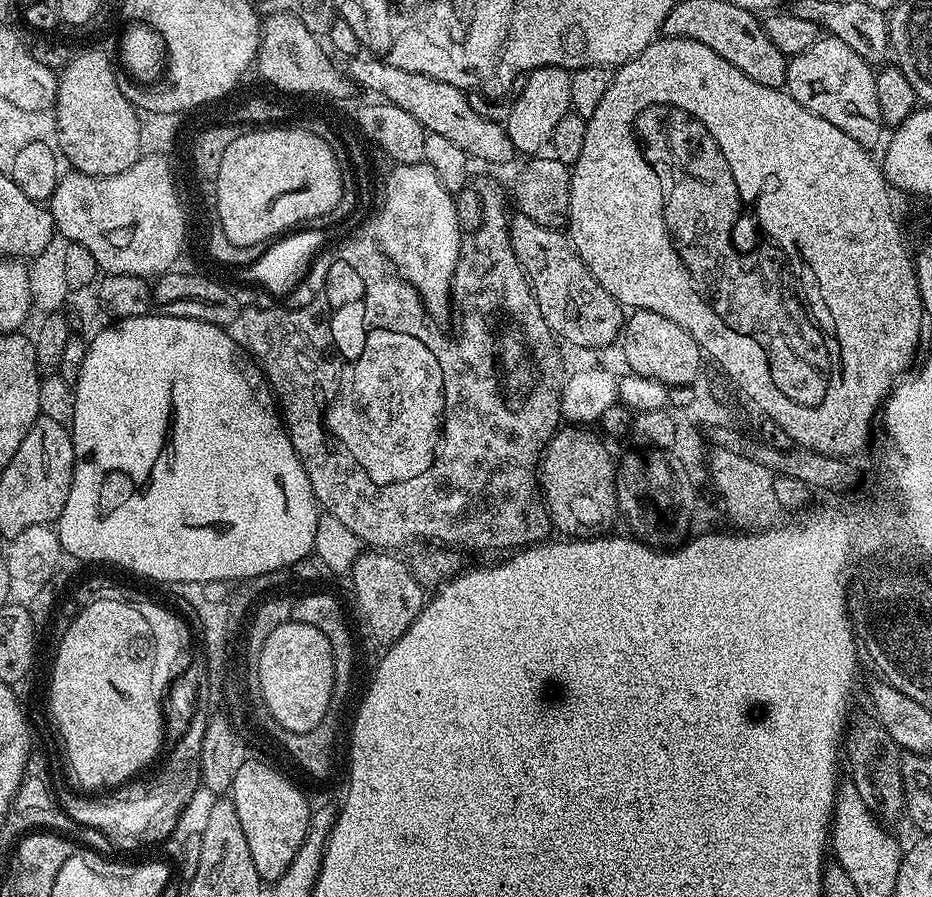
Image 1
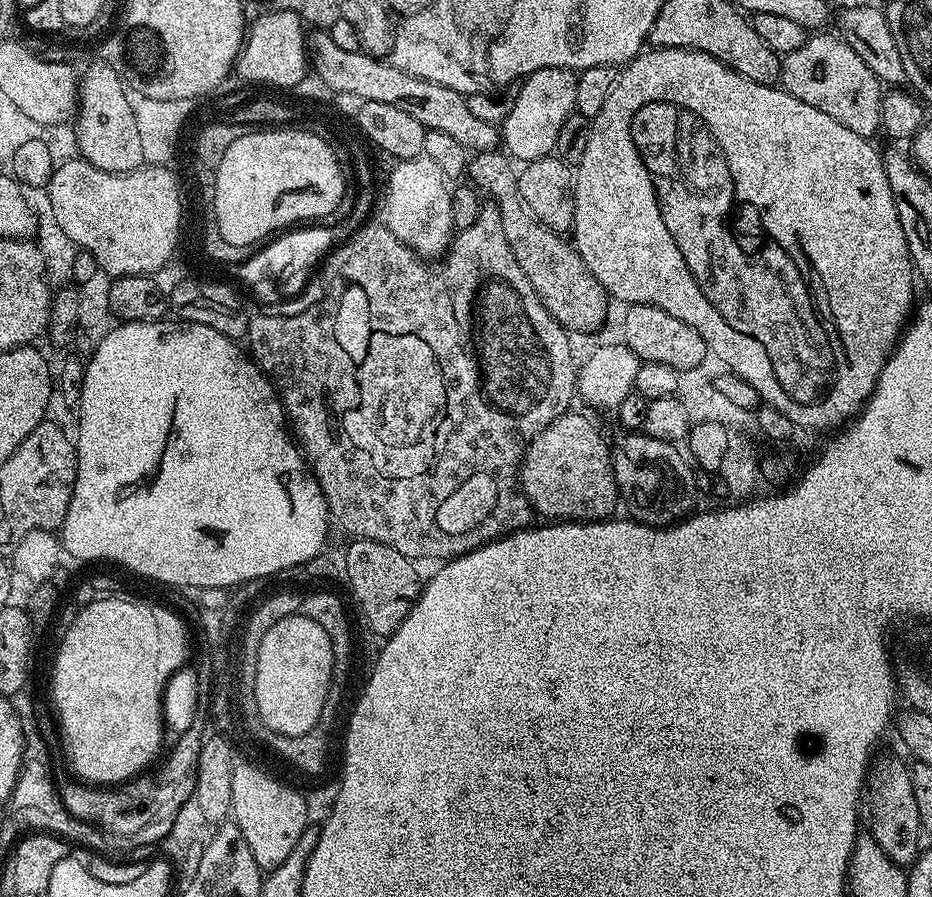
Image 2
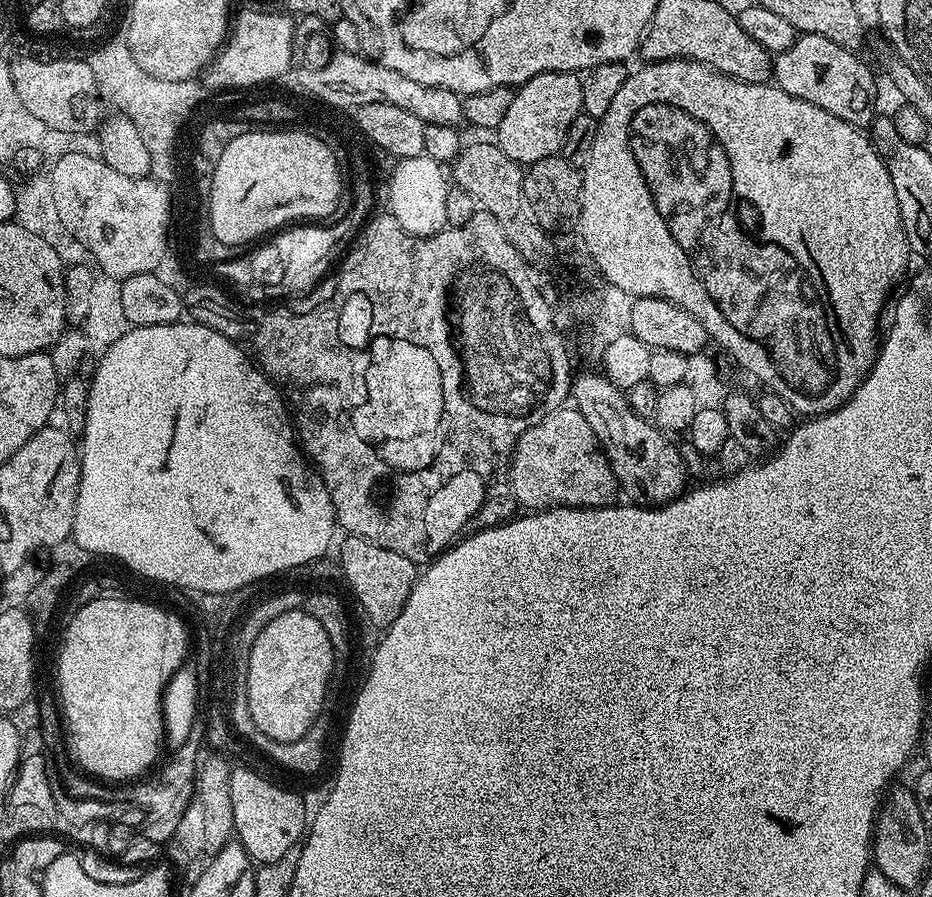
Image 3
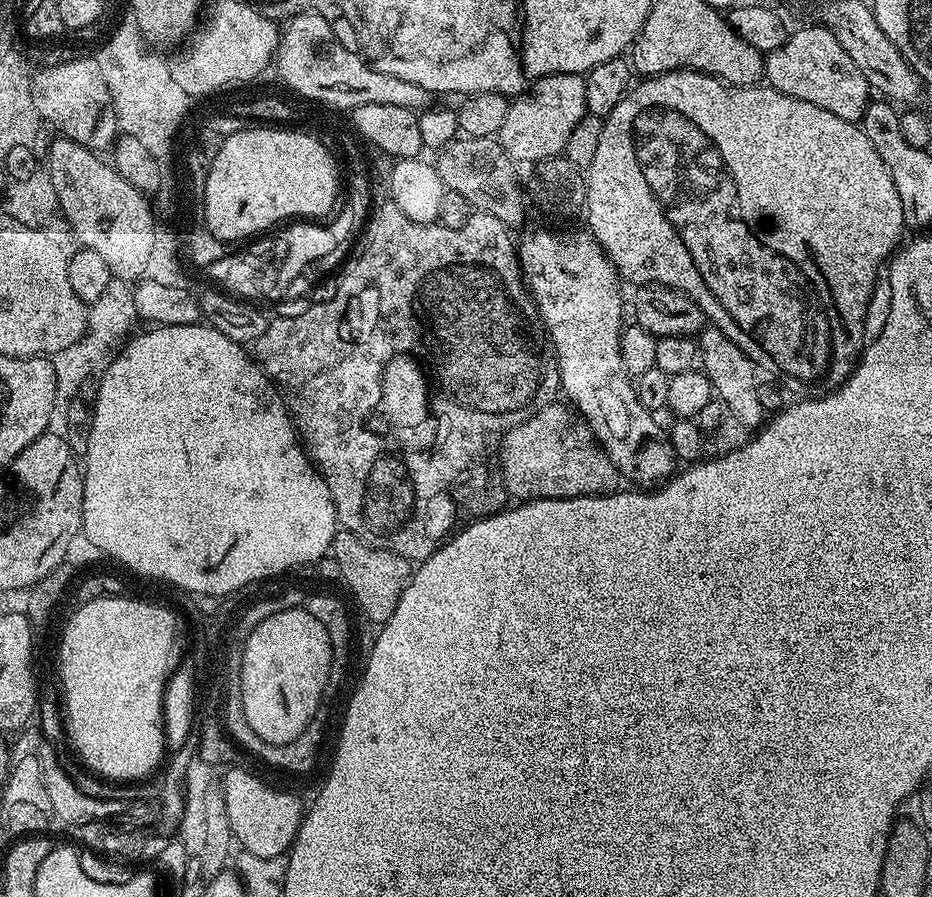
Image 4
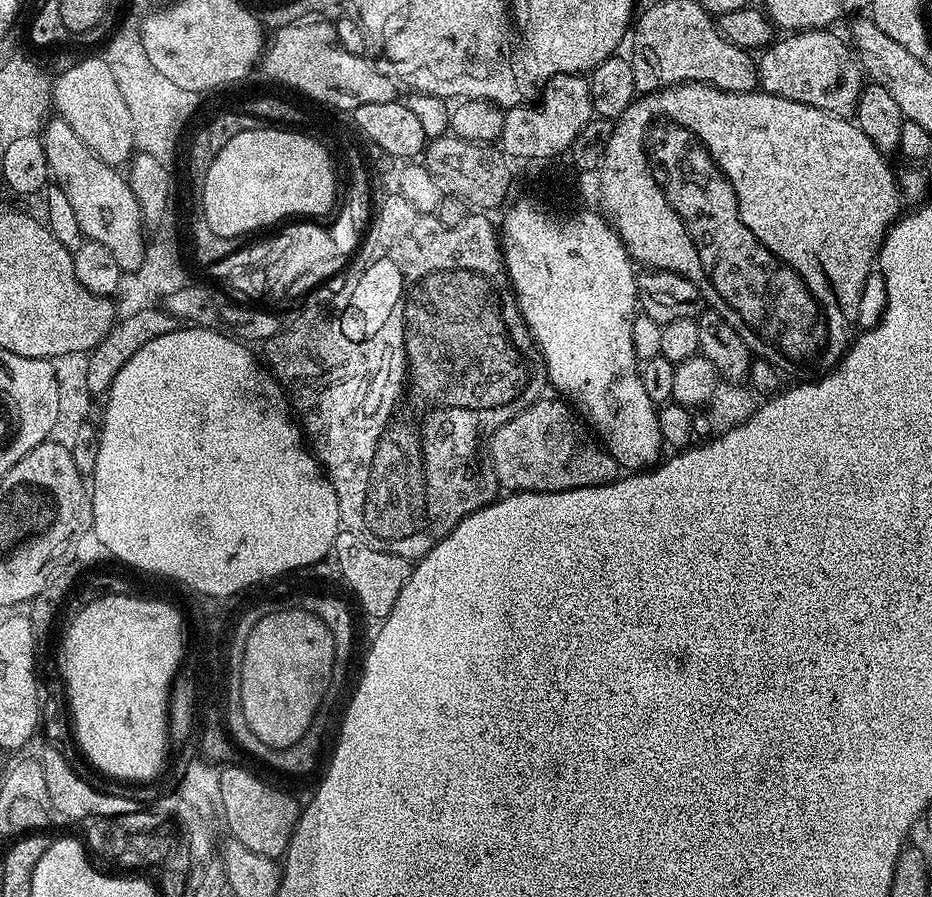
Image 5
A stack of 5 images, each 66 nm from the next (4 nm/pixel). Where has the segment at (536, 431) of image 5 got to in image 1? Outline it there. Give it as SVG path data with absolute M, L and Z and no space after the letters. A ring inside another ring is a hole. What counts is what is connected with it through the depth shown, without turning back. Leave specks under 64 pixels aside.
M564 426L548 442L542 453L538 469L540 490L545 506L548 507L548 518L557 533L568 538L587 538L603 536L613 531L612 523L618 520L616 506L616 466L612 452L592 433L588 426Z

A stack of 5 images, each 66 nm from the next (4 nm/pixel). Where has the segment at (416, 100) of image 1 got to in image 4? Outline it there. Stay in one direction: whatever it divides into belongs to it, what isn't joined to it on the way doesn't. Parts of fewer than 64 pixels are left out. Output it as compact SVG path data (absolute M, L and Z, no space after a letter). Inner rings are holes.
M298 14L287 23L280 33L280 47L276 49L275 59L279 62L285 79L293 87L309 96L330 100L329 109L351 110L366 106L366 102L379 102L423 110L433 103L433 93L422 86L414 86L414 82L406 82L403 78L394 78L394 74L382 74L382 70L373 68L360 52L351 52L338 46L330 21L322 18L322 15Z

